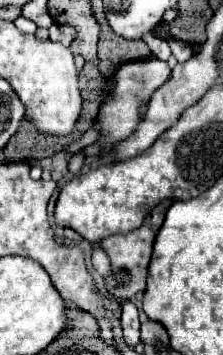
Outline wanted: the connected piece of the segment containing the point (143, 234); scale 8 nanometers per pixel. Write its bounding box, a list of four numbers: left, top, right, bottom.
[95,200,171,298]

